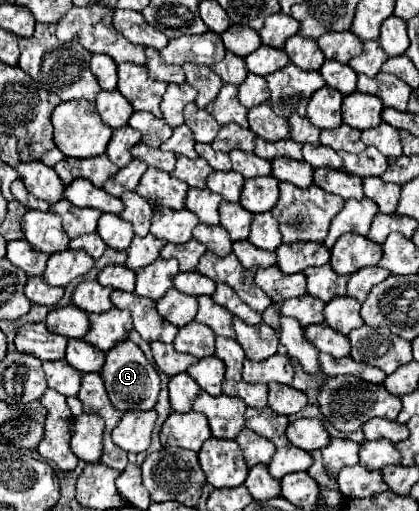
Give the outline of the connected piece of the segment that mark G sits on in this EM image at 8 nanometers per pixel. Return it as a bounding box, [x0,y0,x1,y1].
[100,340,160,412]

